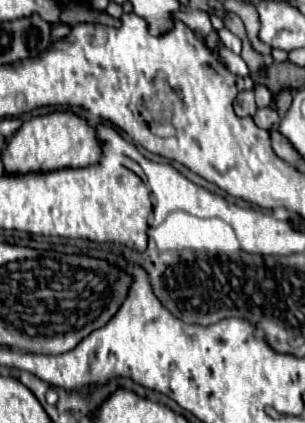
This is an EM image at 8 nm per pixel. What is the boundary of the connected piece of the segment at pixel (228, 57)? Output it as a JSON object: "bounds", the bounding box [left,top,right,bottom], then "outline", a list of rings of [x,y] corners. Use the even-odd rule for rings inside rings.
{"bounds":[218,45,250,77],"outline":[[[224,45],[220,47],[218,55],[220,55],[222,65],[224,65],[228,71],[232,71],[234,75],[240,75],[240,77],[248,77],[248,75],[250,75],[250,69],[248,69],[248,65],[244,63],[244,59],[242,59],[240,55],[232,53],[230,49],[226,49]]]}

